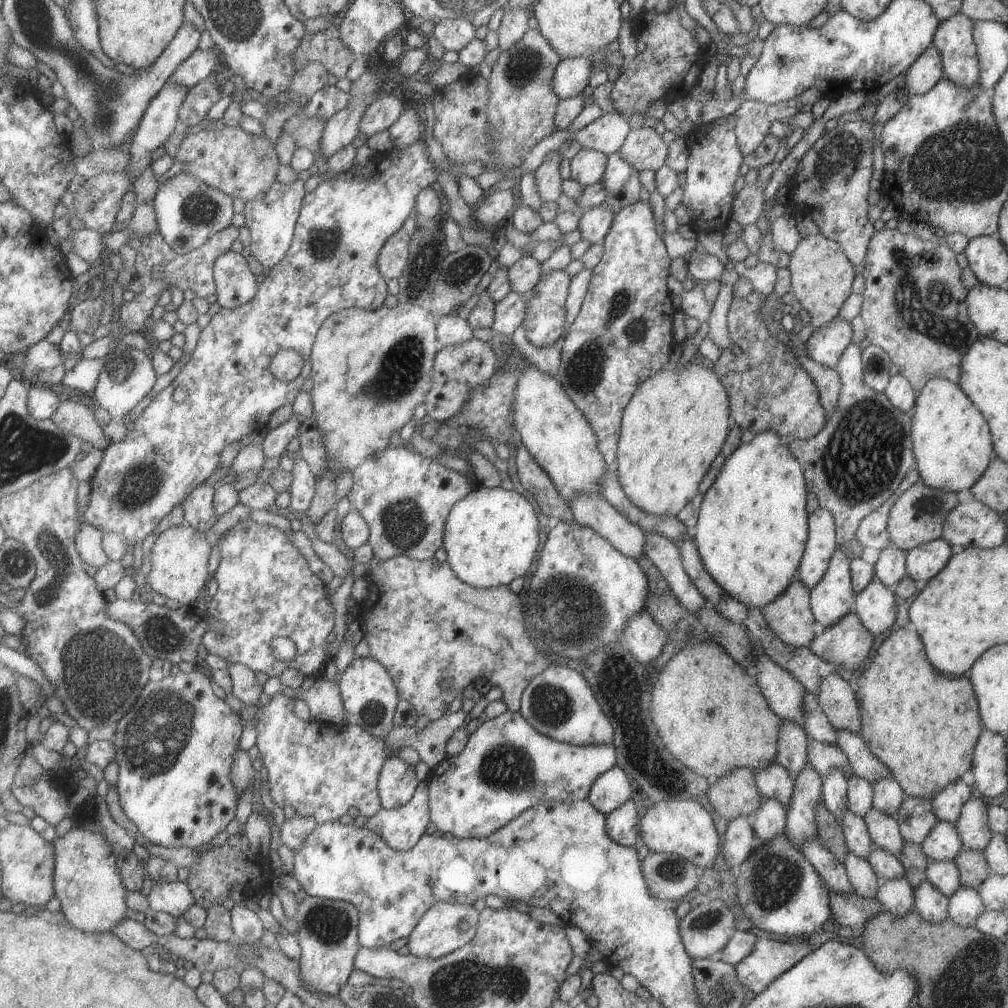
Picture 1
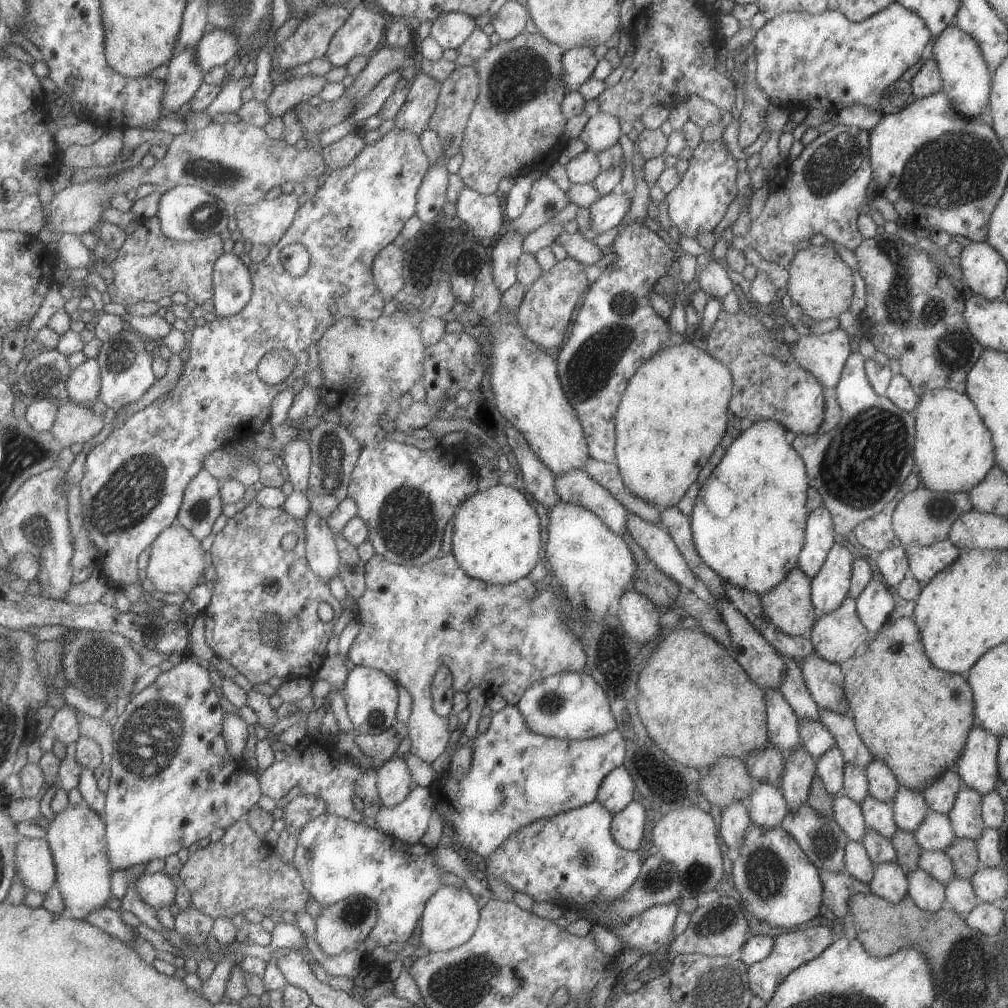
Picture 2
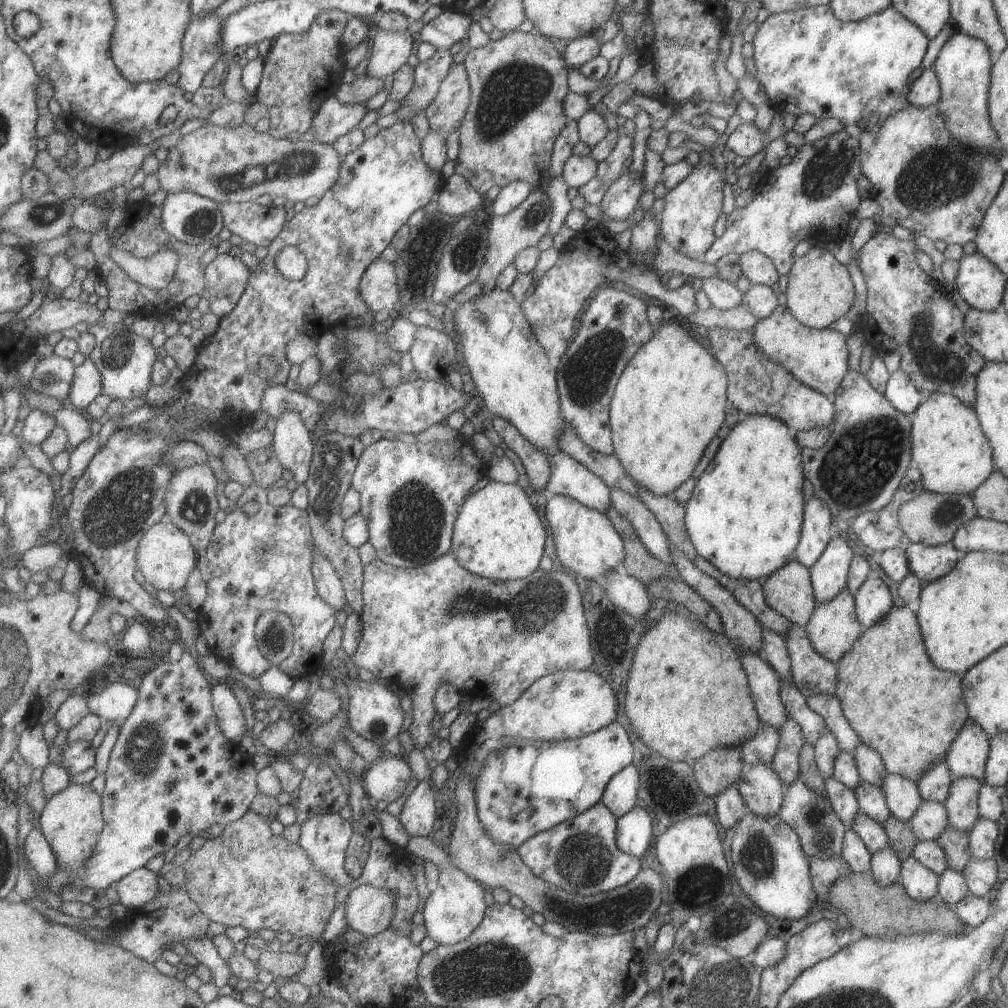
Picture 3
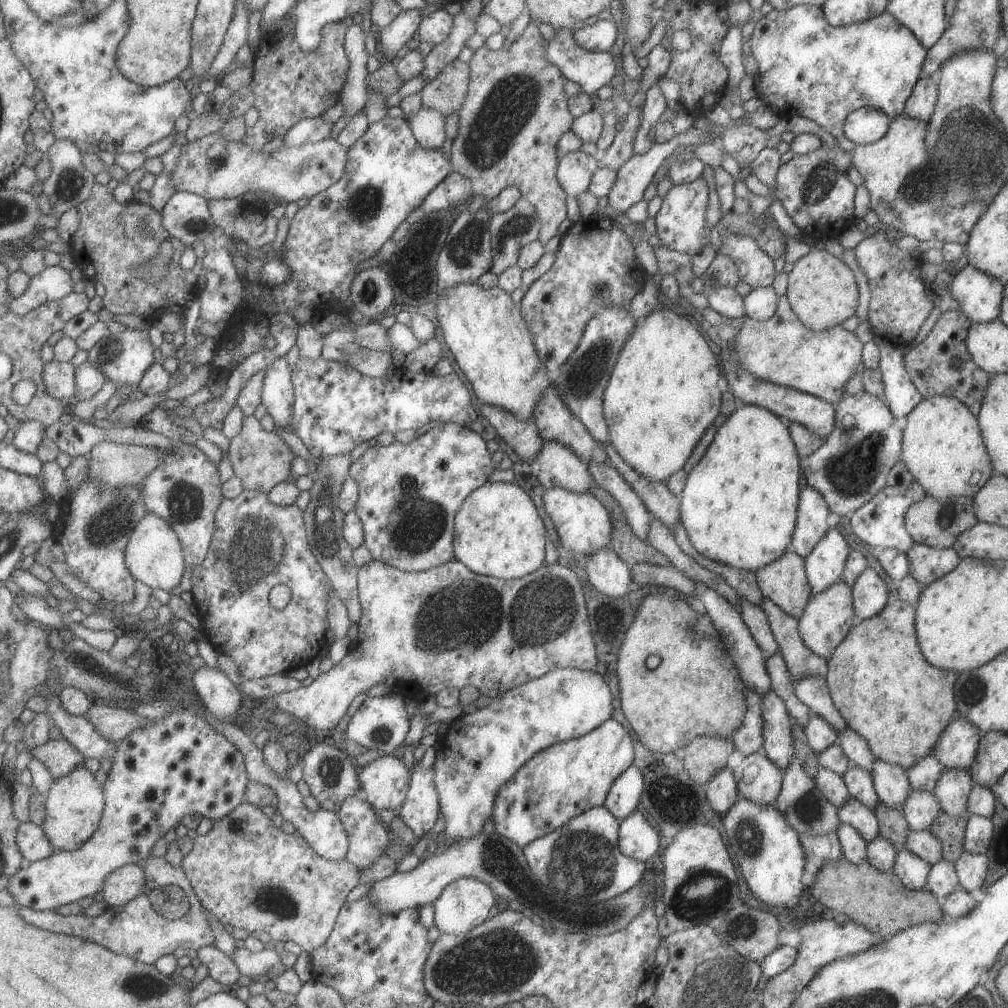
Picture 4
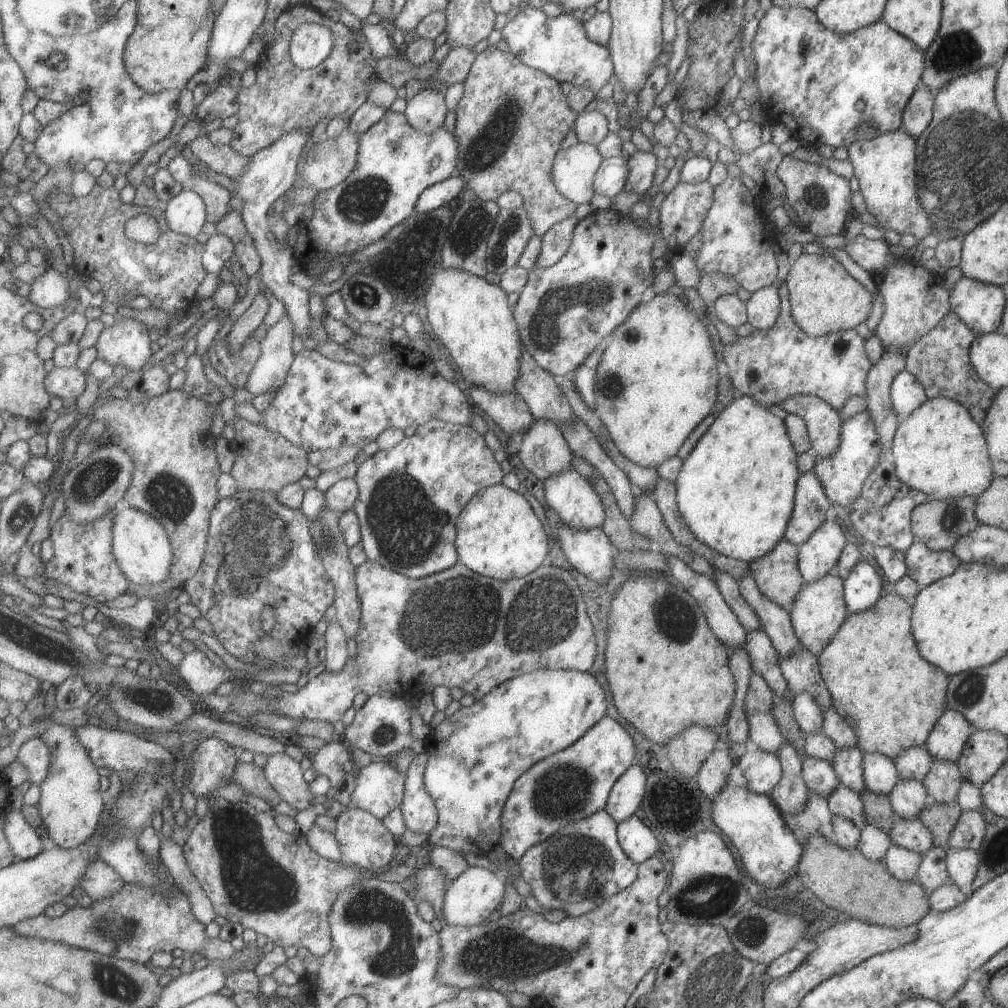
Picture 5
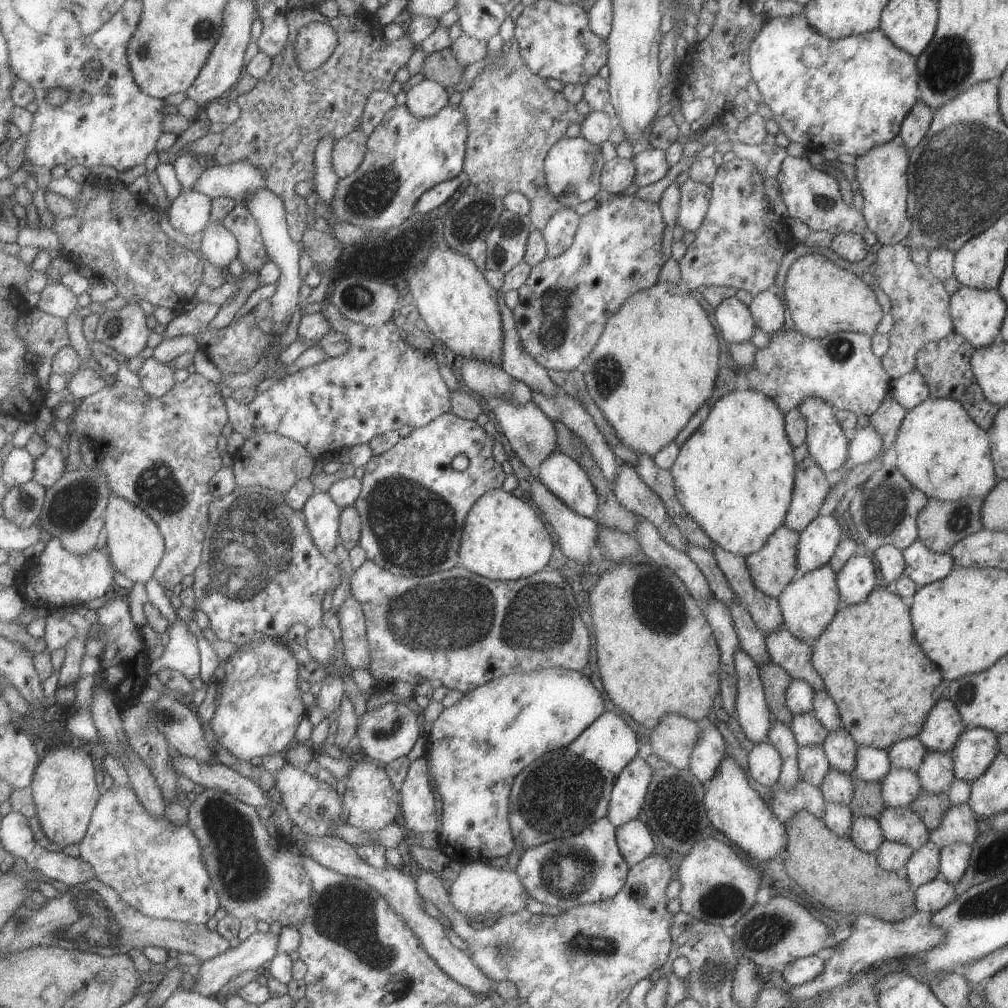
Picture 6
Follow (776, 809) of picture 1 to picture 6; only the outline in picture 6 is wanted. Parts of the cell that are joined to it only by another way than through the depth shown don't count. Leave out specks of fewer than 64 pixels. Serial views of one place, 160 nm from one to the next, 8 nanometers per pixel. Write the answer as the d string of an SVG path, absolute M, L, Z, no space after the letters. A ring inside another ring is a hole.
M769 742L757 743L747 754L747 770L761 786L773 786L780 773L779 753Z

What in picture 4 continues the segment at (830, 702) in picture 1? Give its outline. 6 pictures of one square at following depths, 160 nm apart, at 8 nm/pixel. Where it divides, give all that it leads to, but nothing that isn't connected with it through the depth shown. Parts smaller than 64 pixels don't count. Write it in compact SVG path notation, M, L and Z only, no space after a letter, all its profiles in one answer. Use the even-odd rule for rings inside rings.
M763 598L759 608L767 617L772 635L778 644L778 652L792 678L825 678L828 671L827 661L805 646L798 633L798 619L785 614L769 599Z

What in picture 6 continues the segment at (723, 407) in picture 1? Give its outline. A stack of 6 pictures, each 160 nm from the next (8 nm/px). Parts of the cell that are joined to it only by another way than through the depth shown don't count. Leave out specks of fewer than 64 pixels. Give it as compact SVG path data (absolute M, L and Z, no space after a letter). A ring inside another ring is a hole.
M657 282L648 289L633 293L606 320L603 332L599 335L595 348L593 348L583 360L586 364L583 373L584 381L591 400L601 411L605 420L613 427L621 444L624 444L628 449L636 452L636 454L649 455L652 458L656 452L659 452L677 436L677 433L690 421L690 418L697 408L705 404L707 399L711 396L715 386L716 376L720 369L717 363L718 356L719 344L717 343L715 330L713 330L713 326L711 326L707 314L703 311L699 303L697 303L697 300L691 296L691 294L684 291L681 286Z

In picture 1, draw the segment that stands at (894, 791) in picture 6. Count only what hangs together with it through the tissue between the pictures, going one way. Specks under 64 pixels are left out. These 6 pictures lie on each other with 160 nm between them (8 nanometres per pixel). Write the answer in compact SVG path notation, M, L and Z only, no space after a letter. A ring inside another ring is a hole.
M938 820L920 847L929 861L953 861L962 849L962 842L952 824Z

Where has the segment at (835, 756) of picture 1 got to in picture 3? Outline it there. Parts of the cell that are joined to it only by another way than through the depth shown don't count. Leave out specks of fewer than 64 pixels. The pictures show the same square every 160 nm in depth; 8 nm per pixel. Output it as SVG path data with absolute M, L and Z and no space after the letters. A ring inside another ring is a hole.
M780 680L779 696L788 718L799 725L804 739L813 747L821 733L828 731L825 721L807 706L806 698L791 681L787 683Z

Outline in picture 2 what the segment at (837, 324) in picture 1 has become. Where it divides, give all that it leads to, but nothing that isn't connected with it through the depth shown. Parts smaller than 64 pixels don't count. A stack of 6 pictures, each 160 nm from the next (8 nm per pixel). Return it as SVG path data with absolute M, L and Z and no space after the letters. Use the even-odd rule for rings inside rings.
M841 328L818 335L799 335L788 349L794 359L809 371L823 388L837 384L844 360L850 353L850 337Z

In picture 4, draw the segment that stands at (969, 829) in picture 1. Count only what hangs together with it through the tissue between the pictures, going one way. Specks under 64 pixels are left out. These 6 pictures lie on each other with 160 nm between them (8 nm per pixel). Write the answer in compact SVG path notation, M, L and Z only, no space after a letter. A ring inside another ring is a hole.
M946 769L936 780L932 793L937 797L941 811L952 817L967 818L967 799L973 785L967 770Z

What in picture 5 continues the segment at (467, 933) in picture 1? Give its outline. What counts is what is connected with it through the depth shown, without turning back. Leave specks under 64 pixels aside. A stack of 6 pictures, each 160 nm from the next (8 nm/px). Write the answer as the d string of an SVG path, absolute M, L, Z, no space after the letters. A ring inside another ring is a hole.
M467 867L449 884L442 902L442 920L445 925L471 926L479 925L489 918L489 914L501 903L505 892L499 875L479 867Z

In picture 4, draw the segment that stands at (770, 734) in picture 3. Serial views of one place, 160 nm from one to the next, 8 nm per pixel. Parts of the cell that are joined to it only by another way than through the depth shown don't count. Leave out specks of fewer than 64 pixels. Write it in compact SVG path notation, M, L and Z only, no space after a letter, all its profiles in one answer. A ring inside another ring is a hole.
M745 691L746 711L738 729L732 732L731 742L744 757L753 753L763 754L761 697L753 691Z

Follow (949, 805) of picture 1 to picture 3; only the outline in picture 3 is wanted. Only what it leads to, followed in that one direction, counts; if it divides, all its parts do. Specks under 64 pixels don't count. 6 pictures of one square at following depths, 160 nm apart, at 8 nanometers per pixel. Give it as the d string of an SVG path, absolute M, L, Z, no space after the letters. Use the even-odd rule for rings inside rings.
M943 760L925 771L915 784L923 801L935 801L943 804L947 798L952 778L951 771Z

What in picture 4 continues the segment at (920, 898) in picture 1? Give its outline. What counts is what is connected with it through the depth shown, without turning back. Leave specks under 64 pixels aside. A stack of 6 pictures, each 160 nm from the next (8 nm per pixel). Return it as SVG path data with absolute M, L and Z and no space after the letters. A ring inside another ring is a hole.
M907 849L896 852L892 870L906 889L916 891L926 888L930 864Z

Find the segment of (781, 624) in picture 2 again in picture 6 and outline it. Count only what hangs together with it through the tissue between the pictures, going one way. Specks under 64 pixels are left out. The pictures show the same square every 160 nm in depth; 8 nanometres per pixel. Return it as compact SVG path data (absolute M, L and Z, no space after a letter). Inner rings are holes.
M783 524L773 531L757 552L744 558L754 586L768 597L777 598L798 575L798 534Z

